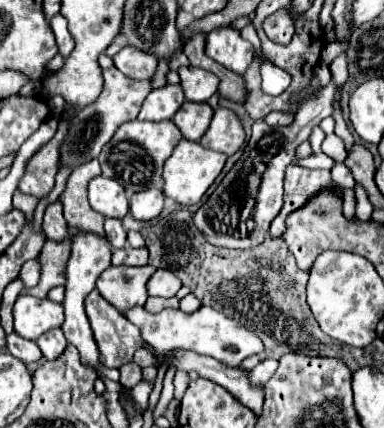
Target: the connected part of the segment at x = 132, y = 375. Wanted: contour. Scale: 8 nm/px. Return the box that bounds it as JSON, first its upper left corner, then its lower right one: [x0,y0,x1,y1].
[120,363,142,387]

